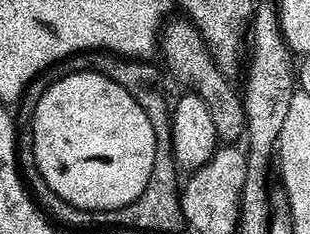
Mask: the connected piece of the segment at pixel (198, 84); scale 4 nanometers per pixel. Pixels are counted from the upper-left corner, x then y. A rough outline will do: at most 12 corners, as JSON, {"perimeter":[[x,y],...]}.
{"perimeter":[[184,17],[159,34],[165,66],[211,112],[218,139],[246,137],[245,106]]}

